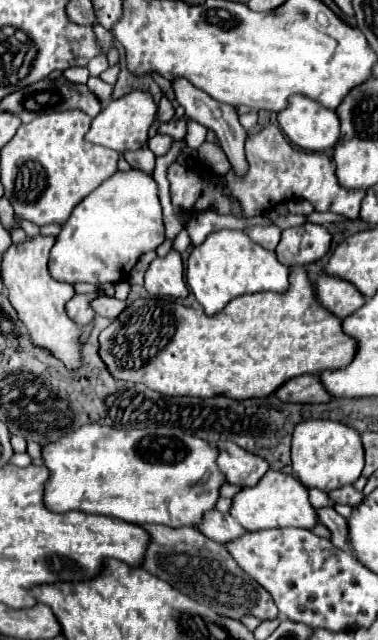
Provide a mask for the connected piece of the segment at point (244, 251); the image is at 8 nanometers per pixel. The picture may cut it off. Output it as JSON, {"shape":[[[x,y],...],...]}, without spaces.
{"shape":[[[222,229],[210,233],[204,243],[192,249],[188,257],[186,279],[188,285],[192,287],[196,301],[204,307],[208,315],[214,315],[220,309],[224,309],[228,301],[246,293],[260,293],[260,291],[286,293],[288,275],[290,275],[290,267],[280,263],[274,251],[268,251],[262,245],[254,243],[244,231]]]}

